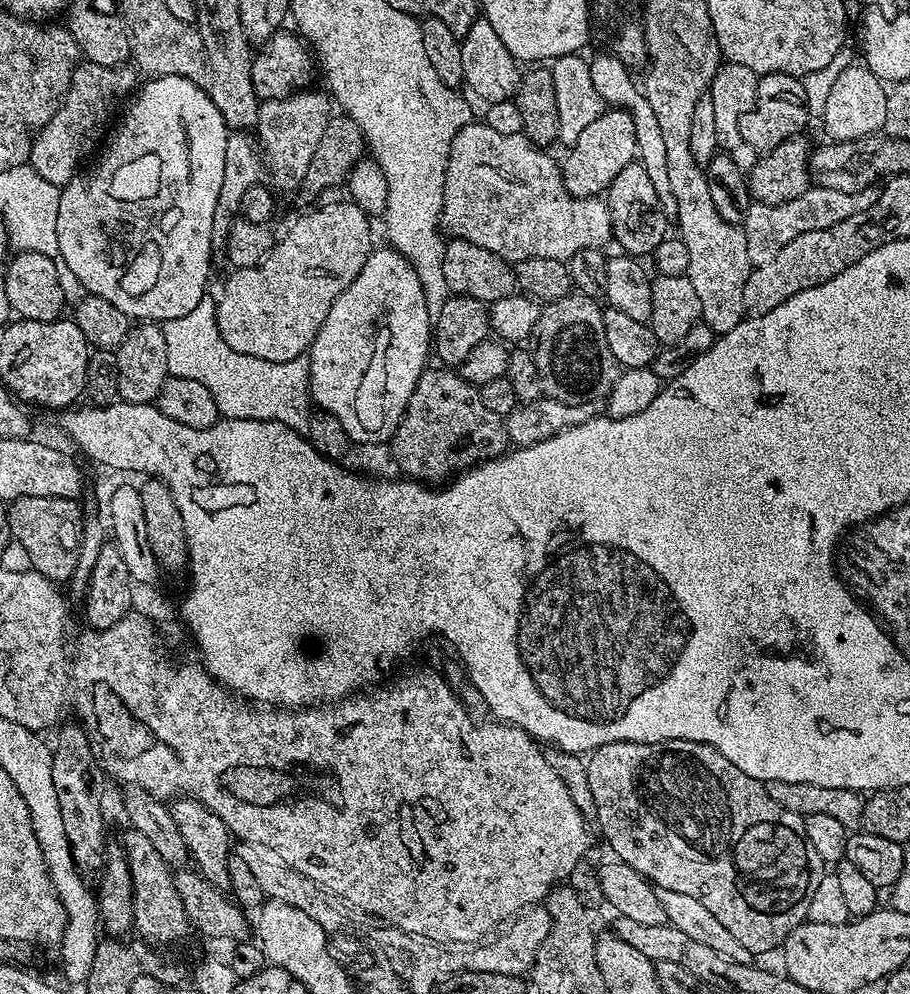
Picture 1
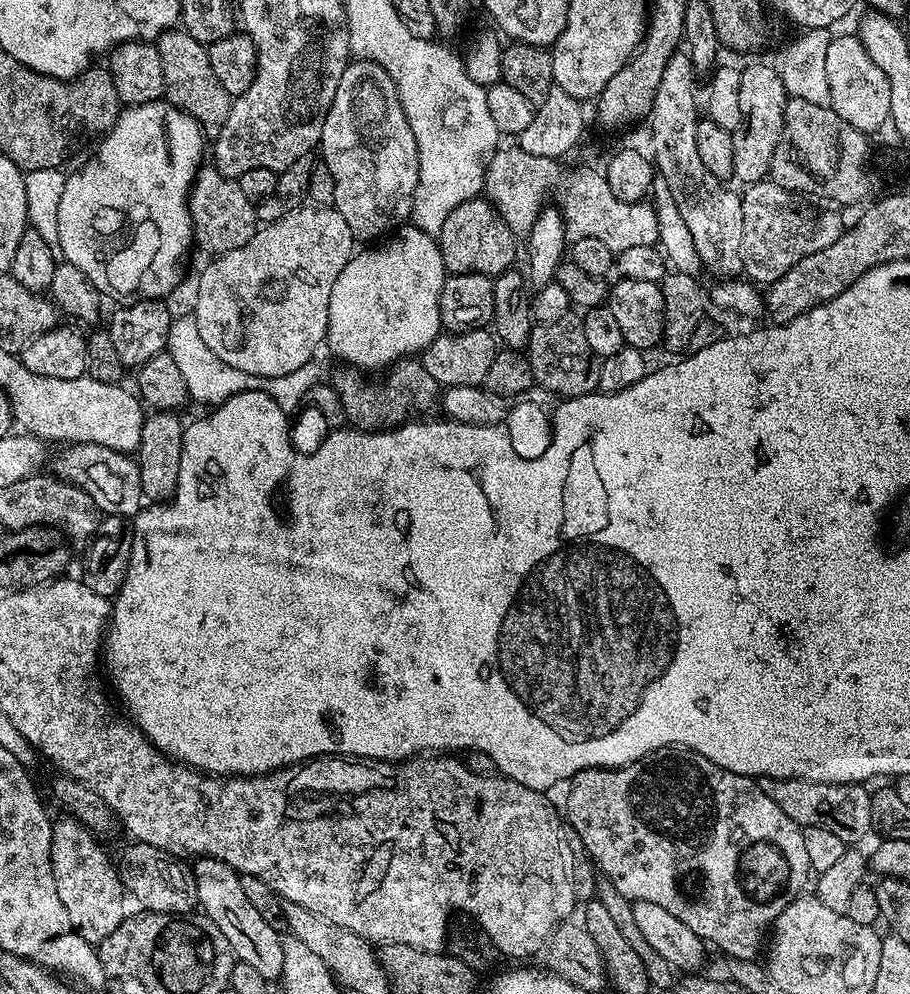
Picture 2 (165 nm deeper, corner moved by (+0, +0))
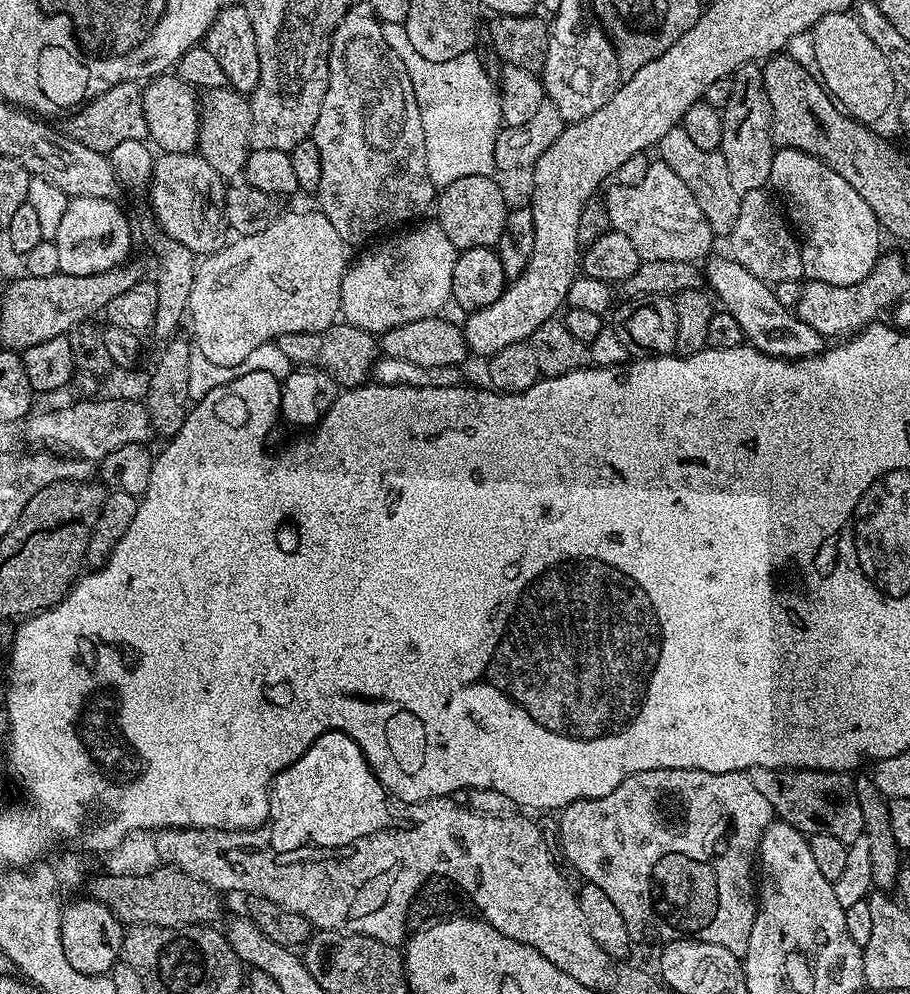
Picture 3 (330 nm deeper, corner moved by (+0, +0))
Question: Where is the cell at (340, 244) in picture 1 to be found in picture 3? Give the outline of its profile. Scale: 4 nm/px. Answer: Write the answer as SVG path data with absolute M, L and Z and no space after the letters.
M320 210L287 212L270 222L266 230L233 239L216 252L205 255L196 265L187 311L196 335L194 348L206 354L210 362L218 362L218 366L239 369L253 352L271 345L278 337L326 330L341 315L342 278L350 264L344 257L345 242Z

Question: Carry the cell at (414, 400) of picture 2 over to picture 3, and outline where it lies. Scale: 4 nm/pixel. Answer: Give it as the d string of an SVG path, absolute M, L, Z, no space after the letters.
M337 322L326 330L286 334L274 341L277 348L292 366L304 370L328 372L341 389L359 388L373 375L374 365L378 360L378 340L375 335L347 322Z

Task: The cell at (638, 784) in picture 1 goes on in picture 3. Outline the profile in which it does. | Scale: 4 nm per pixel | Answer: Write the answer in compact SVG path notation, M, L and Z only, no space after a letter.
M655 768L654 770L642 770L630 774L610 794L602 798L590 798L589 800L576 800L573 804L567 804L559 813L560 816L560 848L564 856L584 875L583 879L589 884L598 886L607 896L610 902L622 914L622 922L626 922L626 930L634 942L645 940L648 944L663 946L672 940L691 938L710 942L714 946L722 946L722 950L730 950L730 954L743 957L747 953L750 943L750 930L754 926L754 918L758 907L758 896L754 891L754 865L758 860L760 851L760 839L768 825L773 823L774 813L770 802L762 798L762 794L755 788L754 782L750 782L747 772L723 772L714 774L697 768Z

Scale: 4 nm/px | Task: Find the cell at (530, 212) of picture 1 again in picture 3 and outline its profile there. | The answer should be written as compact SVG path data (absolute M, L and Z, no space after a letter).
M653 159L646 178L638 182L638 186L619 182L612 186L608 197L604 196L602 200L609 222L615 231L626 234L626 238L634 242L634 250L638 250L641 260L700 262L712 252L714 233L710 222L706 222L706 214L702 214L702 206L698 206L690 186L686 186L686 182L682 182L682 178L678 178L664 160Z

